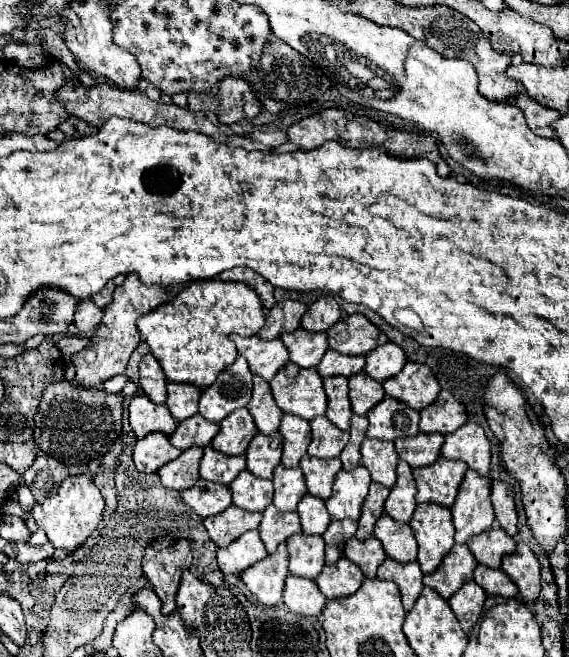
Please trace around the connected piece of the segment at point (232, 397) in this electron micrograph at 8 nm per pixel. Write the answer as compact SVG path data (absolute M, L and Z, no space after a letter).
M238 356L236 362L220 372L214 384L202 392L200 414L210 422L222 422L230 412L246 406L250 398L252 372L244 356Z

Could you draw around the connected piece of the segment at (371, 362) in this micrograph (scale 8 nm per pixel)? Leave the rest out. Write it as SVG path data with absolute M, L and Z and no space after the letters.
M388 342L376 350L372 350L366 356L366 374L378 382L384 382L386 378L396 376L402 366L406 364L406 354L400 346L394 342Z

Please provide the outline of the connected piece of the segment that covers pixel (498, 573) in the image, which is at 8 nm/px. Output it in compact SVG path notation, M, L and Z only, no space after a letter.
M478 564L478 568L474 570L474 582L482 586L488 594L498 594L504 598L518 596L516 584L512 584L512 580L508 580L508 576L504 576L502 570L492 570L492 568Z

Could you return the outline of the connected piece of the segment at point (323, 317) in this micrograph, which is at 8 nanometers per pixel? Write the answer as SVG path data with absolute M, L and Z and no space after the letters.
M332 296L318 298L302 318L302 328L308 332L326 332L340 320L340 306Z

